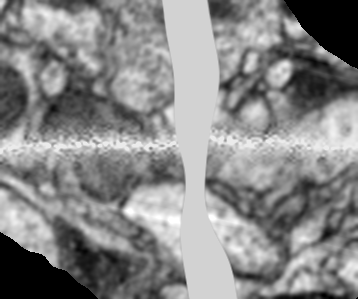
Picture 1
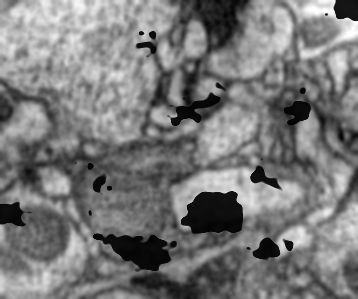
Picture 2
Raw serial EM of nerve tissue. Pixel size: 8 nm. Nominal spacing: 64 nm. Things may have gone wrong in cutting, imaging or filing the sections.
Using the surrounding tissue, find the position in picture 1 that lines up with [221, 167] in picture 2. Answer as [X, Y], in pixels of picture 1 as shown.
[215, 190]

